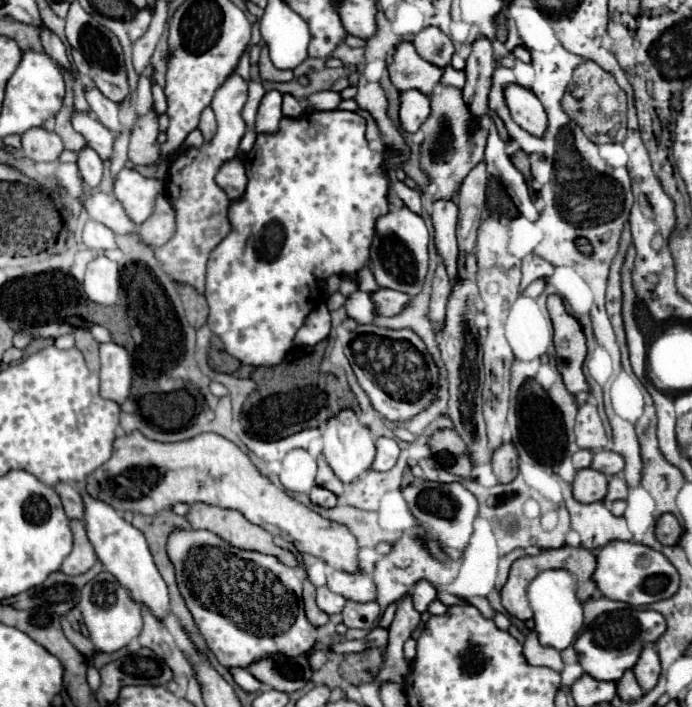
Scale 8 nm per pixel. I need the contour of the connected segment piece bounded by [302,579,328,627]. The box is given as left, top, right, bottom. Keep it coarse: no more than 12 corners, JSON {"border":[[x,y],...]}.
{"border":[[304,581],[304,611],[316,627],[328,623],[328,615],[316,605],[316,587]]}

